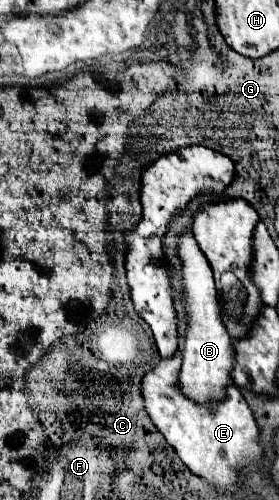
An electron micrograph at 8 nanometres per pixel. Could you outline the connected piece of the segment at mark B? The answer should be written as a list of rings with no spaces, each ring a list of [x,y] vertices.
[[[190,228],[180,232],[176,252],[182,262],[182,298],[184,298],[184,310],[188,316],[186,342],[182,350],[184,362],[180,370],[180,386],[182,386],[182,392],[198,404],[220,402],[224,398],[226,386],[232,384],[230,372],[234,366],[234,356],[232,356],[230,334],[226,332],[226,326],[222,324],[222,318],[220,318],[220,306],[218,306],[212,268]]]

